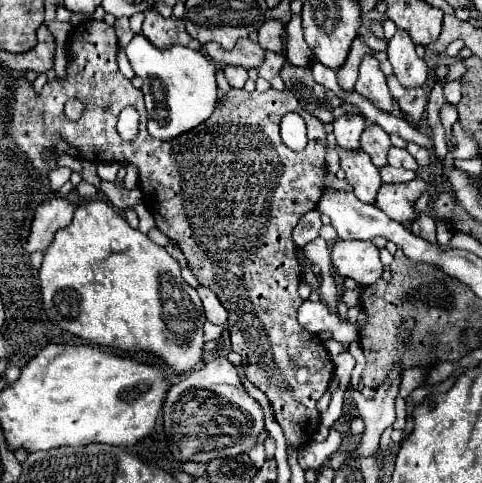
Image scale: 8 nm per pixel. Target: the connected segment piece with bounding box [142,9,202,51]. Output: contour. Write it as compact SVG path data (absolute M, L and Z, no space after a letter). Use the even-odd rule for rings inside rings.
M154 9L146 11L146 19L142 23L142 33L158 49L168 49L172 45L184 45L188 49L202 51L202 45L186 33L182 19L176 19L176 17L166 19L160 13L156 13Z

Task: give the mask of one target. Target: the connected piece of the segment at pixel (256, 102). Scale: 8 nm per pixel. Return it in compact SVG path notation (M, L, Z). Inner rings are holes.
M84 21L74 27L70 39L70 57L68 57L68 79L66 81L48 81L40 95L34 93L32 83L20 79L16 85L16 99L12 103L12 121L8 125L8 135L18 143L18 147L28 155L32 165L46 179L48 171L56 167L56 155L68 153L78 159L86 159L92 163L112 163L126 161L134 163L140 171L138 187L144 195L146 209L154 215L156 227L170 237L184 253L190 271L196 275L198 283L210 287L222 305L228 311L228 329L232 351L242 357L242 365L246 377L268 397L274 417L284 429L286 443L294 449L300 449L312 441L320 425L320 413L316 409L316 401L326 393L328 383L334 373L334 363L318 339L318 335L308 333L296 321L296 311L304 303L298 295L298 285L302 279L302 265L298 255L298 247L292 241L292 229L300 221L300 217L312 209L316 209L316 201L320 201L324 191L324 173L326 173L326 131L318 117L306 113L298 99L288 91L268 89L266 93L246 93L244 89L232 89L218 101L214 115L204 121L200 127L192 129L174 139L172 143L156 141L146 131L146 109L142 91L134 89L130 79L126 79L118 71L116 63L118 39L114 27L106 21ZM68 99L80 99L84 103L84 113L78 121L70 121L64 115L64 103ZM124 107L136 107L140 113L140 133L134 141L120 139L116 131L118 115ZM286 113L298 113L306 121L308 129L308 147L302 153L290 151L280 137L280 121ZM48 149L54 153L54 159L48 163L42 159L42 151ZM300 367L308 367L311 376L308 382L296 379L296 371Z

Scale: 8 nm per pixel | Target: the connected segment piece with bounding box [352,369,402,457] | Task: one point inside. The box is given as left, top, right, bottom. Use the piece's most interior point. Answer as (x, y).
(378, 413)

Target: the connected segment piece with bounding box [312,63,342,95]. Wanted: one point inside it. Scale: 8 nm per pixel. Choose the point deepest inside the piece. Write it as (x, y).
(324, 76)

